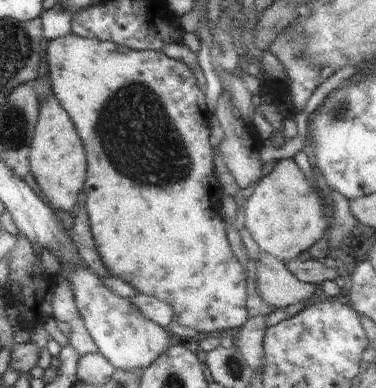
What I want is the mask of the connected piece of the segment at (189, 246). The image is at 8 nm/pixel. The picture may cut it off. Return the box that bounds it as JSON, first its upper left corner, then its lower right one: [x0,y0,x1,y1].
[45,32,248,334]

